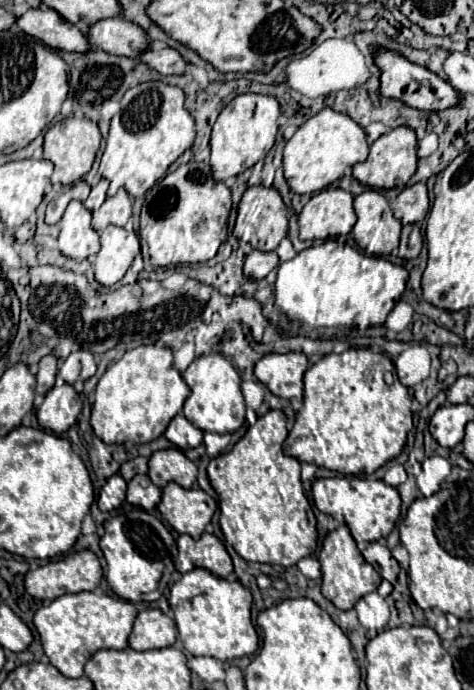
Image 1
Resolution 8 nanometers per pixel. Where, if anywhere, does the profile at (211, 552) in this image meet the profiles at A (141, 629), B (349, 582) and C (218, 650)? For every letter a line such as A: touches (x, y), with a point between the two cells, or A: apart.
A: apart
B: apart
C: touches (206, 571)

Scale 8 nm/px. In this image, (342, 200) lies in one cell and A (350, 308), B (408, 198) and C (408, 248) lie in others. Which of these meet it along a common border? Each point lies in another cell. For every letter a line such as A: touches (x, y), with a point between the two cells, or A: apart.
A: touches (327, 239)
B: apart
C: apart

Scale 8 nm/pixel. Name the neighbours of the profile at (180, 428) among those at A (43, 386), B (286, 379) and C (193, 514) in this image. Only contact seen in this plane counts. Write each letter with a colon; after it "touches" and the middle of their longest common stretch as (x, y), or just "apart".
A: apart
B: apart
C: apart

